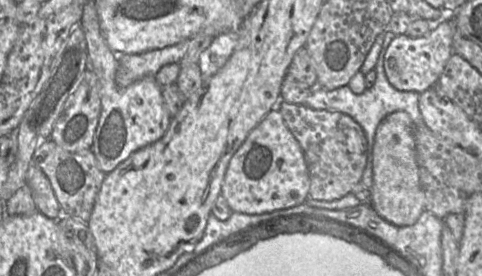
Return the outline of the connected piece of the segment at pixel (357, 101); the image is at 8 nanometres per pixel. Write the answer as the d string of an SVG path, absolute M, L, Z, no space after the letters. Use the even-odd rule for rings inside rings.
M385 31L384 42L378 56L374 70L376 71L376 79L370 88L366 89L362 94L355 94L348 85L327 90L322 87L312 87L310 95L305 101L305 105L315 110L327 110L331 112L340 112L349 115L363 129L367 139L367 162L362 174L361 181L366 188L370 190L373 184L373 145L376 130L380 122L390 113L395 111L405 111L409 114L414 125L425 124L419 109L419 93L414 91L401 91L394 88L388 81L384 69L384 56L392 39L396 36L391 31Z

